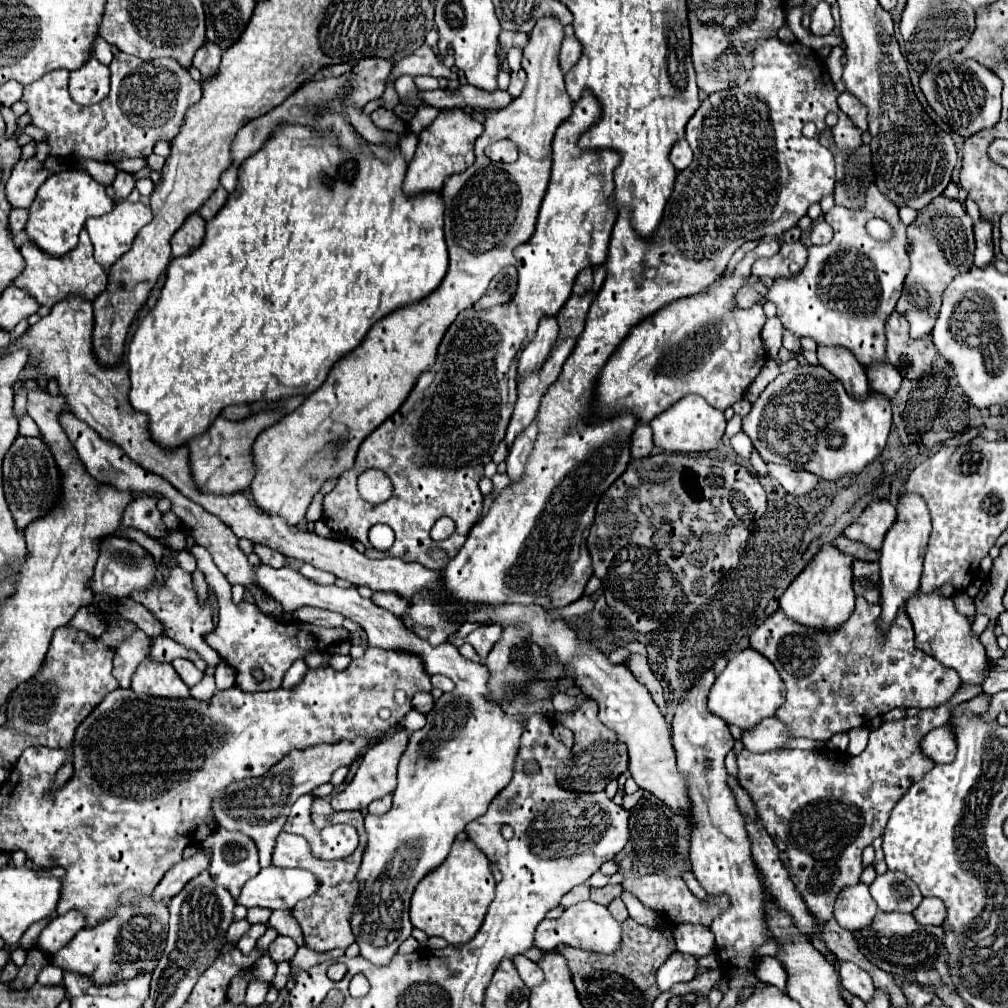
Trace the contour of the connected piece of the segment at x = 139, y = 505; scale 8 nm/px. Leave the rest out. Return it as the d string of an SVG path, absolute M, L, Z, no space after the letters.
M156 497L134 499L124 511L122 525L140 529L150 537L160 537L166 531L166 527L162 523L162 513L156 509L156 501Z

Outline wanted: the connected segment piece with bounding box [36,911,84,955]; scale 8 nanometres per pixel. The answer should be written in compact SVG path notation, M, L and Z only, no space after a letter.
M68 911L66 915L58 915L54 917L44 931L38 937L38 949L42 953L54 955L58 949L62 949L66 943L70 943L70 939L84 927L84 917L78 911Z

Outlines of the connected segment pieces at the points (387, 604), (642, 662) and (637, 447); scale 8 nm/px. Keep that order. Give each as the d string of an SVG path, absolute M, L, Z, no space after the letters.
M374 593L374 595L372 595L372 601L374 601L378 607L382 607L382 609L390 611L392 615L396 615L400 621L406 619L406 615L408 615L408 603L404 603L404 599L402 599L400 595Z
M630 653L626 659L624 659L624 665L634 673L634 677L646 685L646 689L650 691L654 703L660 707L662 713L666 713L666 703L664 703L664 697L662 697L662 685L658 683L658 679L652 675L650 667L648 667L648 659L644 655L636 655L636 653Z
M638 423L632 431L632 437L630 437L630 455L632 455L632 459L648 457L652 447L654 447L654 443L652 443L650 425L648 423Z

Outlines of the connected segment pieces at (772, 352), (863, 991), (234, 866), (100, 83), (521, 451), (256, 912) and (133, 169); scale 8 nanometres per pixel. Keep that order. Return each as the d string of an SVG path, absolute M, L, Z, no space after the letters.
M772 317L766 321L766 325L762 329L762 341L764 341L764 349L770 357L776 357L782 347L782 333L784 333L784 325L780 323L778 317Z
M840 963L838 973L840 973L840 983L844 989L858 995L862 1001L872 999L874 985L872 985L870 975L864 969L860 969L856 963Z
M218 827L204 839L204 845L208 845L214 853L208 867L214 883L226 887L230 893L234 891L238 895L242 885L250 877L258 875L258 851L250 837Z
M96 57L88 59L78 71L70 73L70 95L80 105L94 105L110 91L110 69Z
M534 421L534 423L530 423L530 427L526 427L526 431L522 431L518 435L514 445L510 447L508 457L506 457L506 473L508 473L510 481L522 479L524 469L526 469L526 461L534 449L536 437L538 437L538 423Z
M252 907L252 909L248 909L248 915L246 915L246 919L250 921L250 923L266 923L268 921L268 917L270 917L270 909L264 909L264 907Z
M110 159L110 163L128 173L138 173L142 167L146 167L146 159Z

